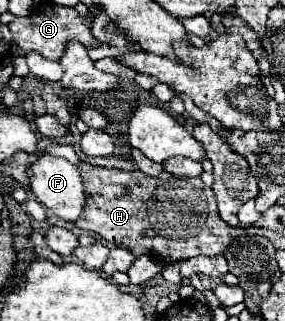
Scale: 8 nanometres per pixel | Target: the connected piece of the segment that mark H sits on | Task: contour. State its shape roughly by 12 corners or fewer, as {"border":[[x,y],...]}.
{"border":[[78,165],[78,229],[170,265],[237,227],[200,177]]}

